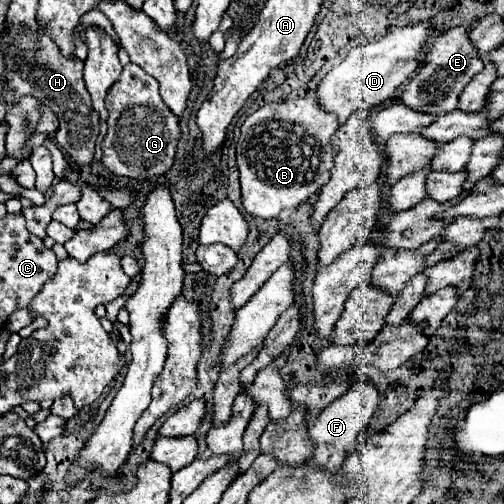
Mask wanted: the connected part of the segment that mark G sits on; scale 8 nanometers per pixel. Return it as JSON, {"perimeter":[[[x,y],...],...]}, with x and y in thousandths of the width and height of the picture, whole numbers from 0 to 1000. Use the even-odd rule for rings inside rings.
{"perimeter":[[[254,127],[238,159],[214,183],[214,266],[202,286],[202,325],[230,349],[266,357],[298,357],[341,337],[349,290],[357,278],[353,234],[325,206],[313,183],[310,155],[290,147],[278,131]]]}

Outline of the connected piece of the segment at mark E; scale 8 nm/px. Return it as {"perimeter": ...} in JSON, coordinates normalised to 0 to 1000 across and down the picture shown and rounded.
{"perimeter":[[[913,48],[861,79],[857,99],[845,107],[845,123],[821,143],[817,163],[810,163],[810,171],[798,183],[798,198],[806,210],[845,226],[889,226],[905,218],[913,183],[960,135],[948,99],[929,75],[933,56],[937,48]]]}

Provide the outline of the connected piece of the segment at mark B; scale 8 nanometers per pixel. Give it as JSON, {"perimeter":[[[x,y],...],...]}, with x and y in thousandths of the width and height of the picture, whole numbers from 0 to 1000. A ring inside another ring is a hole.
{"perimeter":[[[623,183],[591,198],[528,206],[496,226],[476,254],[476,278],[468,286],[488,421],[512,433],[548,433],[563,413],[587,413],[635,381],[663,329],[667,298],[659,270],[671,250],[667,226],[635,214]]]}

